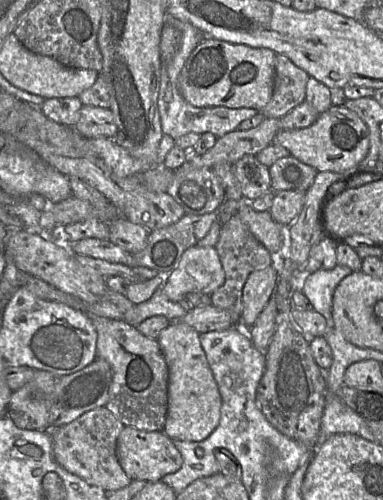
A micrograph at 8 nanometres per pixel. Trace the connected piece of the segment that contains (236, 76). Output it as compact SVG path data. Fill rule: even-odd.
M204 37L190 54L178 78L183 98L196 107L252 108L261 111L271 100L275 79L275 55L268 48L251 48L243 44Z

